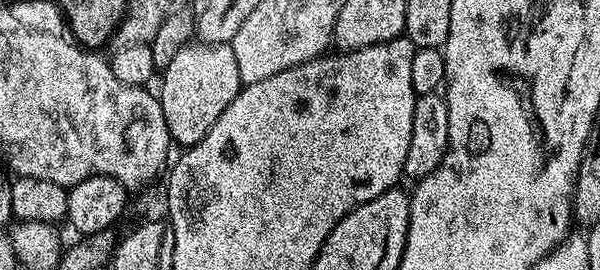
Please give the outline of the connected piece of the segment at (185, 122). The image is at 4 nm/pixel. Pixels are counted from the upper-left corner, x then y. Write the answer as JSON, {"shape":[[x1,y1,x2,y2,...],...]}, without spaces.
{"shape":[[188,43,178,50,159,80,158,99,162,106,162,114,166,118,168,133,177,145,184,144,180,146,202,142,210,126,218,122,222,110,226,110,226,106,234,102,242,87,238,61,234,58,231,44]]}

